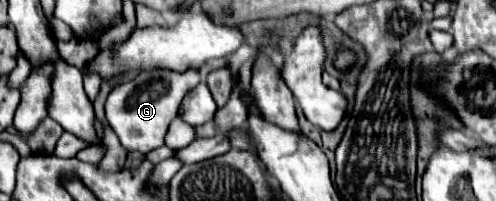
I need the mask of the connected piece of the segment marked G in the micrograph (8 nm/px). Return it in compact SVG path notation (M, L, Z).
M150 69L140 71L138 77L124 83L112 91L104 105L104 115L112 131L118 135L126 151L140 151L142 155L150 153L164 145L164 135L178 113L178 105L192 87L200 83L200 73L196 69L186 69L182 73L170 69Z

